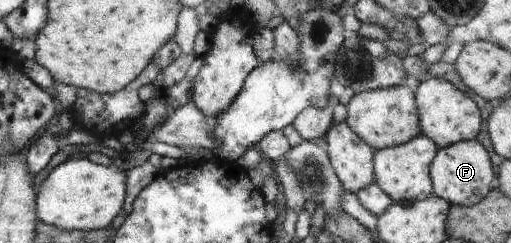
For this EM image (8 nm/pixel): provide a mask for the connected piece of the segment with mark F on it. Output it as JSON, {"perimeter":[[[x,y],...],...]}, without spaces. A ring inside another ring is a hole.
{"perimeter":[[[477,139],[461,141],[445,148],[440,148],[432,160],[430,177],[434,193],[451,205],[470,207],[483,200],[492,189],[495,172],[491,166],[489,154]]]}

